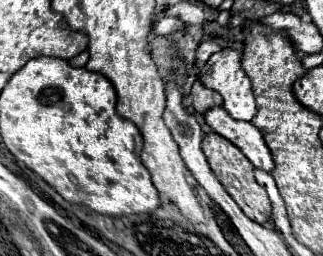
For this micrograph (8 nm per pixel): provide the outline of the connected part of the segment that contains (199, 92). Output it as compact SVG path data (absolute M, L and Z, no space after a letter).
M196 81L192 85L190 97L192 97L192 107L196 109L196 113L202 113L202 115L212 107L220 107L222 105L222 97L212 89L206 89L200 81Z

